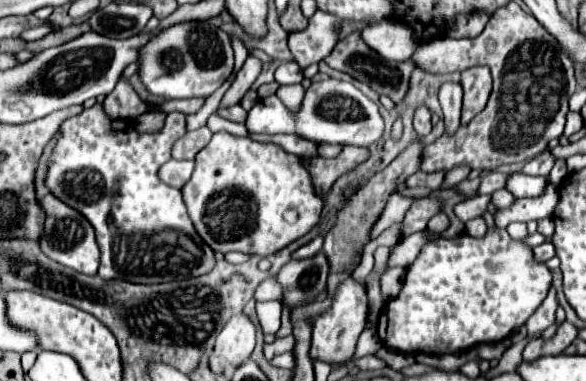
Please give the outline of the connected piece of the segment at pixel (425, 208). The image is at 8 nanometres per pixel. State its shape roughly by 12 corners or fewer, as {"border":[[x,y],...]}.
{"border":[[437,198],[413,202],[403,220],[403,236],[425,230],[441,212]]}

